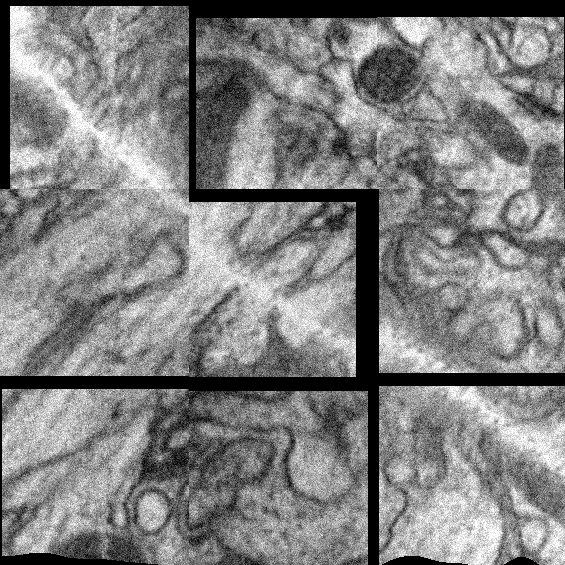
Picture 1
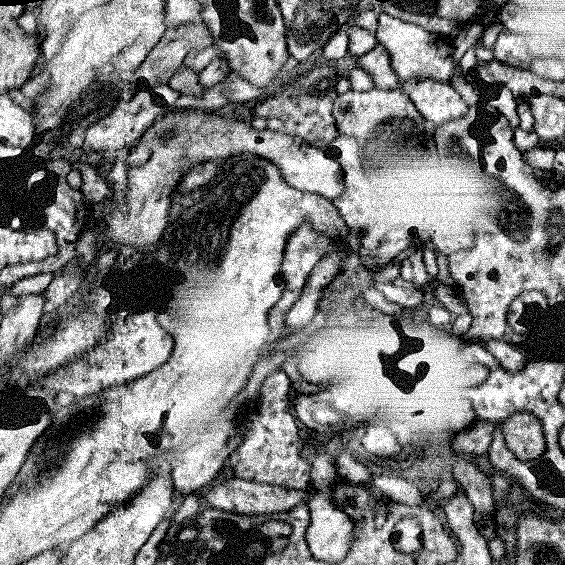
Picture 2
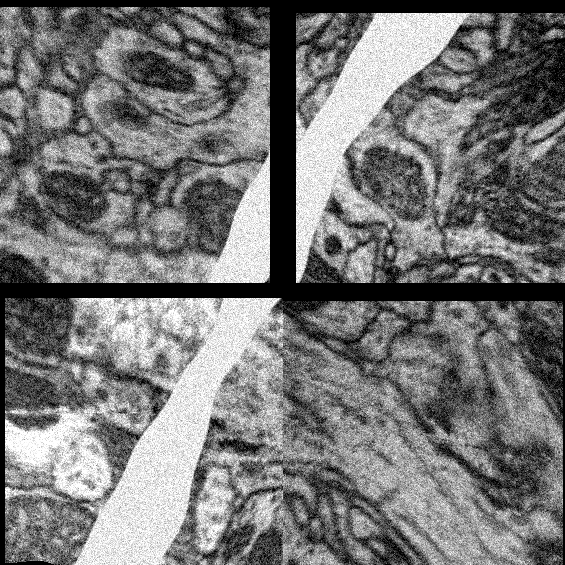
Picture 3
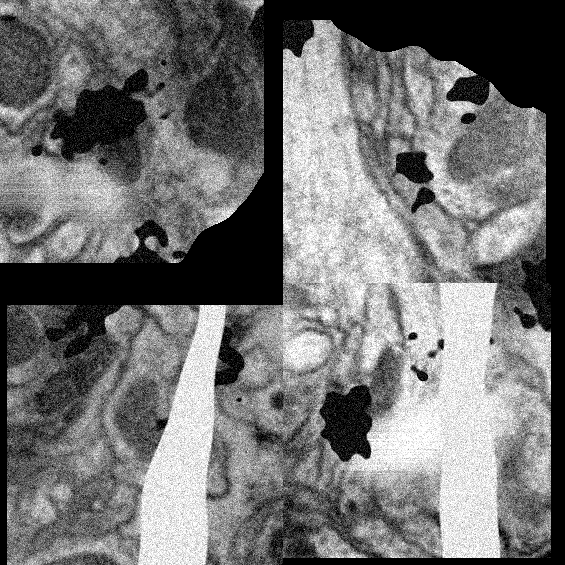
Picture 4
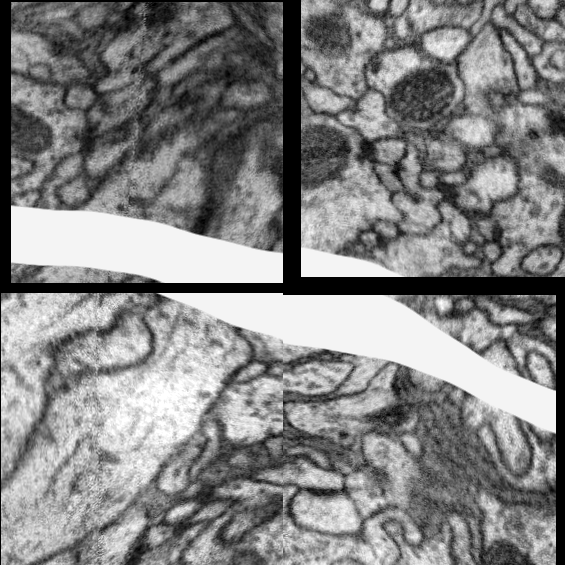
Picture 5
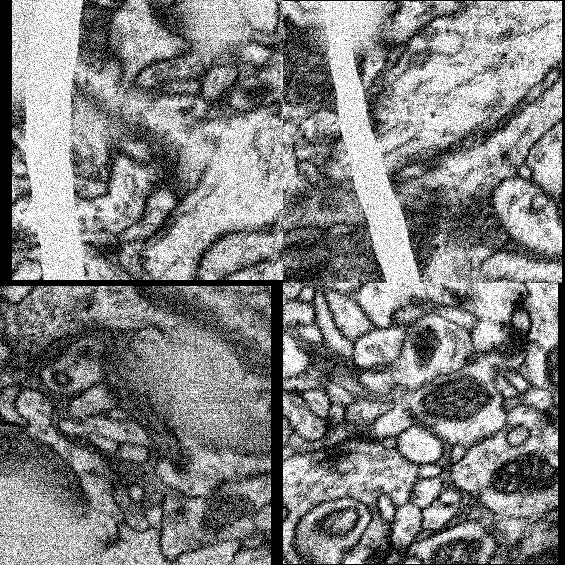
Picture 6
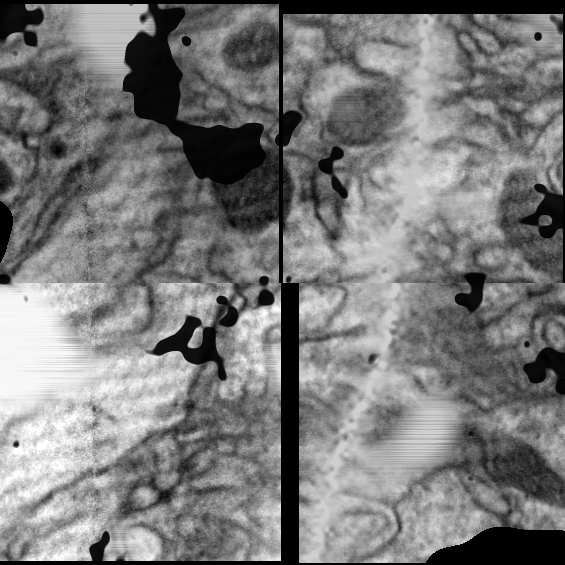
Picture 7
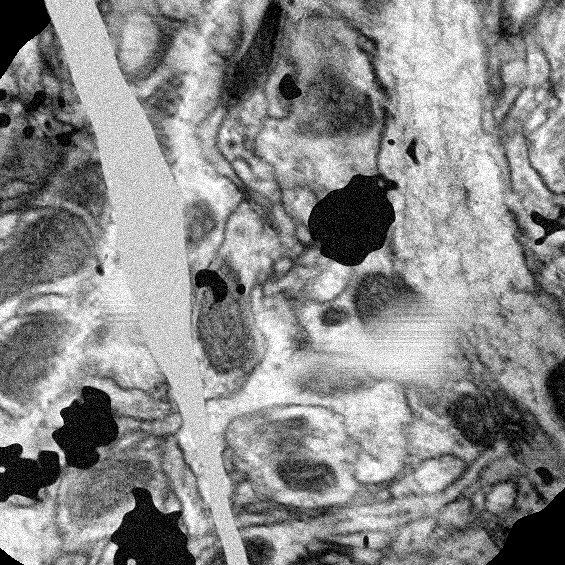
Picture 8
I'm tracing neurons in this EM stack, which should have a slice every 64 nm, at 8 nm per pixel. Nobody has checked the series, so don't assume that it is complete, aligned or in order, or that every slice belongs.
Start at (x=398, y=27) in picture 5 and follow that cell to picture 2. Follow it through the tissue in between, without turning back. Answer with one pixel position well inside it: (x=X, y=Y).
(x=359, y=80)

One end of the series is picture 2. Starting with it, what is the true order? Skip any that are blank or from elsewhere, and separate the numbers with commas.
2, 1, 5, 7, 6, 4, 3, 8

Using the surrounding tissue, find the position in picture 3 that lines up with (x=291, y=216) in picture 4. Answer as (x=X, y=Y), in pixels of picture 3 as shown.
(x=378, y=404)

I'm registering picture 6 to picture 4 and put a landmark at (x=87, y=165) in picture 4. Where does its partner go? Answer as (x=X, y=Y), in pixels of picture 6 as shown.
(x=500, y=446)

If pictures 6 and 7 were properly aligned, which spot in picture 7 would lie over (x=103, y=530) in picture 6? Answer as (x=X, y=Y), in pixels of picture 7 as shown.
(x=472, y=200)

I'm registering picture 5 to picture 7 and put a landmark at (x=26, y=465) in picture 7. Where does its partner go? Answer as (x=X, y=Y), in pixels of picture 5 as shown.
(x=26, y=527)

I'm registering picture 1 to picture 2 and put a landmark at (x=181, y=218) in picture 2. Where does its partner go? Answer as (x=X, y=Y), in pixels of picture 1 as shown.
(x=175, y=116)

